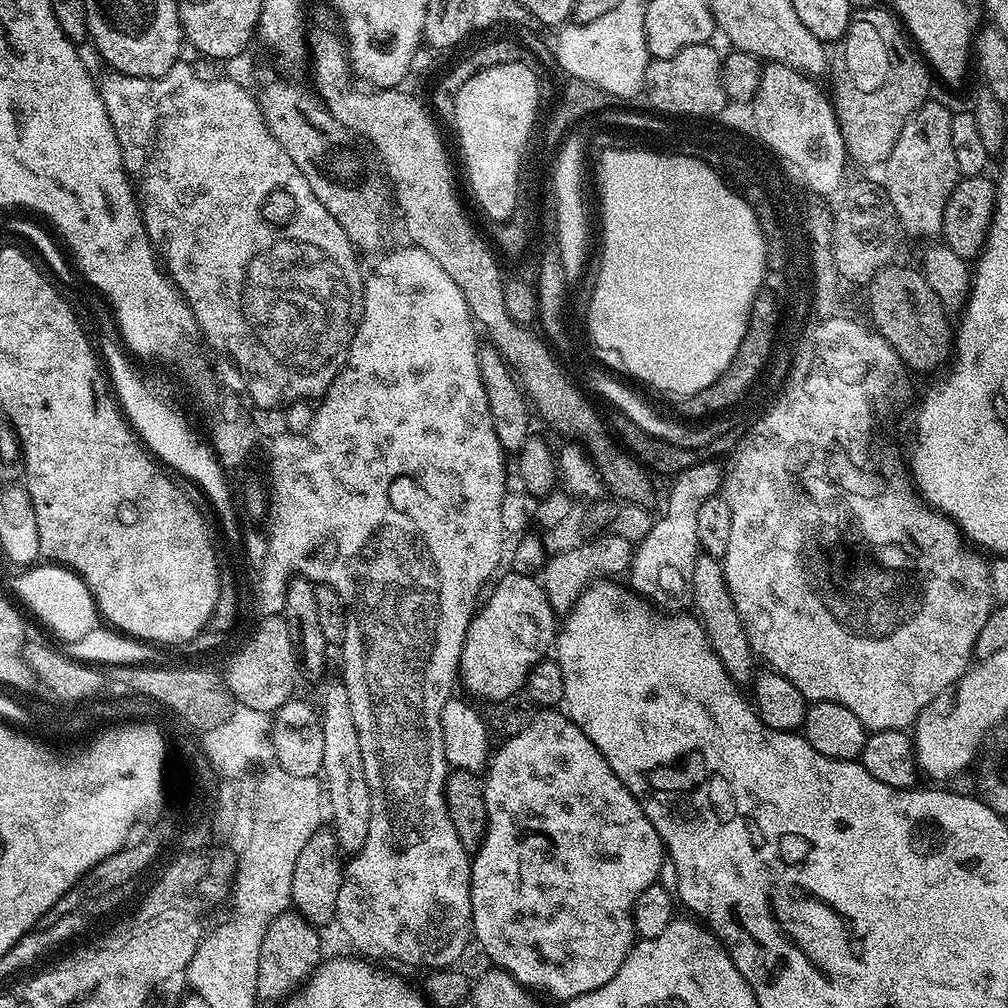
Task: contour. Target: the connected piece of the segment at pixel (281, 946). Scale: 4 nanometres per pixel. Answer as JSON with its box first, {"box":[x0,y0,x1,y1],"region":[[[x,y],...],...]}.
{"box":[257,910,320,1001],"region":[[[295,910],[278,914],[262,938],[262,950],[258,953],[257,997],[264,1000],[287,1001],[307,981],[308,977],[320,967],[320,936],[317,925]]]}

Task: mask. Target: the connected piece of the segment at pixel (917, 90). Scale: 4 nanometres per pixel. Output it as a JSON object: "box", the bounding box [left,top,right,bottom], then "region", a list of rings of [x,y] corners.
{"box":[830,6,934,168],"region":[[[884,6],[864,8],[861,12],[859,9],[835,48],[830,60],[830,96],[834,101],[836,120],[840,124],[847,159],[851,163],[853,160],[856,164],[865,164],[868,168],[875,164],[876,167],[883,165],[890,150],[894,150],[894,142],[898,142],[898,134],[902,134],[902,126],[906,126],[912,113],[929,103],[928,91],[932,88],[932,80],[934,81],[933,73],[924,57],[914,50],[904,25]]]}

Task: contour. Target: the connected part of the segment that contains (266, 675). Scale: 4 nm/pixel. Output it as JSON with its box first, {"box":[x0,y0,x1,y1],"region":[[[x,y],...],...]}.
{"box":[224,615,300,716],"region":[[[283,615],[263,617],[259,624],[246,646],[232,662],[229,661],[224,672],[224,683],[237,703],[239,701],[246,709],[268,716],[293,697],[292,690],[300,668],[289,624]]]}

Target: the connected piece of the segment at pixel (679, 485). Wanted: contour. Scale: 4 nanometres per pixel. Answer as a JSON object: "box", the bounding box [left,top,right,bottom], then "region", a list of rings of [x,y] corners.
{"box":[627,458,726,609],"region":[[[705,458],[698,466],[679,472],[671,481],[672,489],[668,492],[664,513],[651,521],[646,538],[635,545],[627,583],[631,591],[657,609],[679,609],[676,607],[683,602],[684,596],[686,600],[689,595],[696,557],[702,552],[698,538],[698,510],[706,498],[721,491],[726,480],[725,469],[716,464],[719,463],[715,459]]]}

